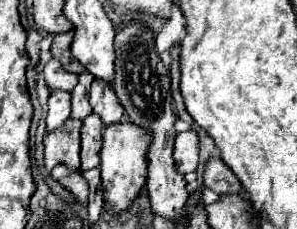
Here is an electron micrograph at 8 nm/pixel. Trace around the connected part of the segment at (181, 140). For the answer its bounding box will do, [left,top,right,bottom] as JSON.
[173,131,199,175]

